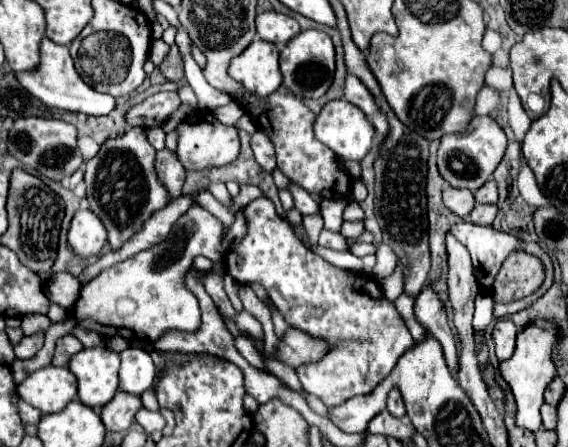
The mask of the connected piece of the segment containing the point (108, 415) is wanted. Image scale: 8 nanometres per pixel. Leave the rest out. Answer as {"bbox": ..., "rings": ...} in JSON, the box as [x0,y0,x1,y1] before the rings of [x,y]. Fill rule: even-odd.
{"bbox":[100,391,140,431],"rings":[[[118,391],[112,401],[100,411],[100,419],[106,431],[128,431],[134,423],[134,415],[140,405],[140,397],[132,397],[130,393]]]}

